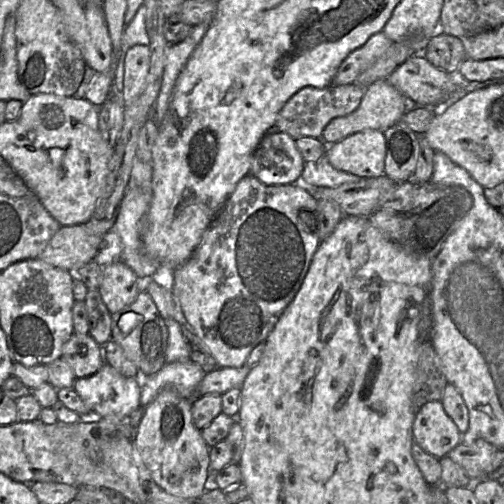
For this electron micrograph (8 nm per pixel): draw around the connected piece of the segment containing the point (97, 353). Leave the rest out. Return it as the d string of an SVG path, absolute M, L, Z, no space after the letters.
M73 333L63 345L61 359L71 367L76 378L89 377L104 364L103 347L89 334Z

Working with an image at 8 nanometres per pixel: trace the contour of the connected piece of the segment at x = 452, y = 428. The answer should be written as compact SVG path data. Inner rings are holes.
M441 401L425 403L412 425L413 439L425 452L441 459L462 441L457 425L445 412Z

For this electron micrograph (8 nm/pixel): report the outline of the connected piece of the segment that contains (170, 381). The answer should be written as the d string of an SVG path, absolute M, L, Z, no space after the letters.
M192 360L166 363L158 372L138 377L141 406L146 407L166 388L175 390L183 398L194 400L196 389L206 374Z

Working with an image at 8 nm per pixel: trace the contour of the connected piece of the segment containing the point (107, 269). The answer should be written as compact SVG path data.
M115 261L103 267L99 292L109 312L114 314L135 301L138 277L125 263Z

